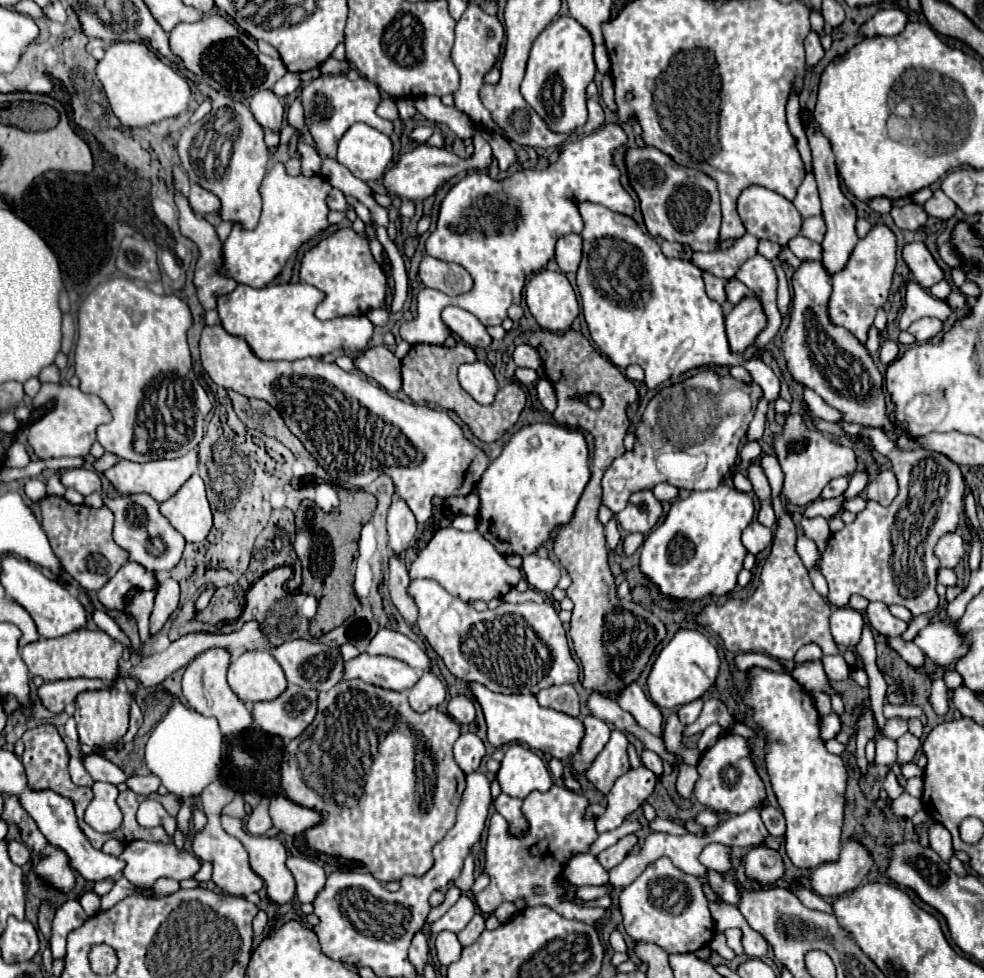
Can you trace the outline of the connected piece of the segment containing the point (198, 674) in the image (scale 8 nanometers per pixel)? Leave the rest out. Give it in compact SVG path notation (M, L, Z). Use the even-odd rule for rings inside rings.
M210 648L210 650L202 652L200 656L196 656L196 660L192 660L188 664L188 668L184 672L182 694L188 700L190 708L194 708L196 712L200 712L202 716L216 718L218 724L220 724L220 730L222 730L222 734L226 738L238 740L240 734L252 726L252 712L228 688L228 682L226 682L226 670L228 670L228 666L230 666L230 654L224 648Z

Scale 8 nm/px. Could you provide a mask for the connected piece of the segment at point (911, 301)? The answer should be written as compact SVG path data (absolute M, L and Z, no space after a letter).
M910 282L906 290L906 308L900 318L900 330L906 330L914 320L922 316L934 316L946 322L952 316L952 308L946 302L928 296L928 292L922 290L916 282Z

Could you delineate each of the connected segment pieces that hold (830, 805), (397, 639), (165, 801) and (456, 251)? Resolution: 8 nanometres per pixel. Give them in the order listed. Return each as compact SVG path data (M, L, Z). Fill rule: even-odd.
M752 666L748 670L748 688L742 696L742 702L752 710L756 726L766 736L764 762L772 782L772 790L776 792L776 800L786 818L788 826L786 852L790 860L798 868L816 868L824 862L836 860L836 856L840 854L840 832L842 832L844 806L846 806L848 766L842 756L834 756L826 750L824 740L820 738L820 716L812 696L790 674L768 672L764 668Z
M380 630L374 636L374 640L370 642L368 654L372 654L372 656L384 654L384 656L398 658L416 670L424 670L424 672L432 670L432 662L428 658L428 654L414 640L410 640L408 636L404 636L400 632L394 632L394 630Z
M152 794L152 796L148 796L148 798L158 800L158 802L164 806L164 810L166 810L170 816L176 816L176 814L178 814L178 810L180 810L180 798L176 798L174 794L166 794L166 796Z
M604 124L592 134L564 144L558 160L546 170L518 170L504 180L494 180L486 172L472 172L458 180L440 204L438 224L426 240L426 252L438 260L464 266L474 286L470 292L460 294L460 298L450 298L428 288L422 290L418 294L418 316L400 326L400 336L408 344L444 344L450 330L440 314L450 304L472 312L484 326L502 324L506 310L512 304L520 304L526 276L542 270L554 256L556 240L570 232L582 232L584 222L578 212L578 202L596 202L632 216L636 204L622 186L620 170L612 160L614 150L626 142L628 134L620 124ZM480 196L482 224L478 226L492 230L490 234L484 234L470 218L470 208Z

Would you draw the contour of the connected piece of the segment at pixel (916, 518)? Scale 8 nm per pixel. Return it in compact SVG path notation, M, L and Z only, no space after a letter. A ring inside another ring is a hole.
M842 422L848 434L866 434L872 438L874 448L884 454L898 478L898 496L890 506L880 506L866 500L866 508L856 514L852 524L832 534L824 554L820 556L820 570L828 582L828 602L842 608L848 606L852 594L884 604L900 604L912 612L914 618L930 614L938 608L936 576L940 560L934 554L936 542L954 532L964 512L964 478L960 468L936 452L924 448L904 450L878 428L864 428L858 424Z

